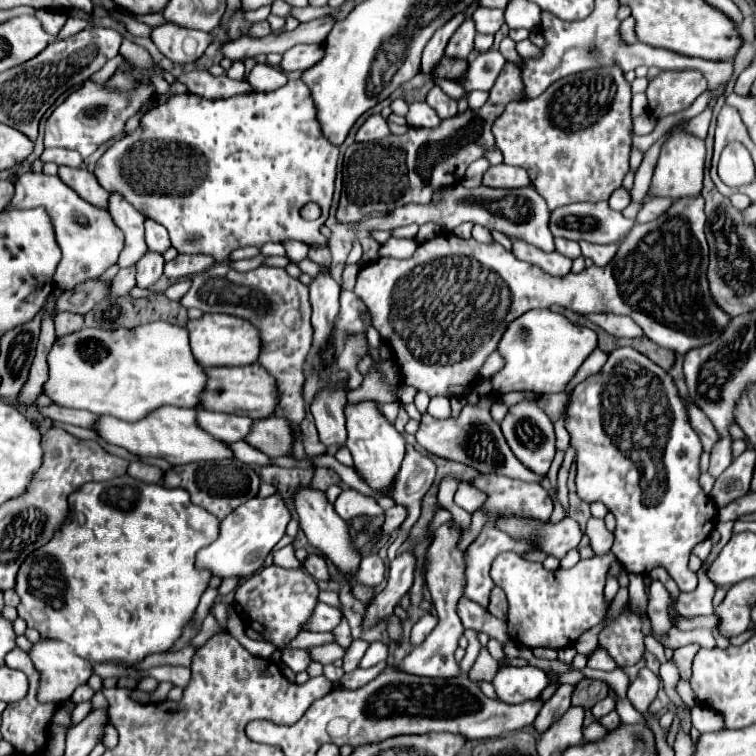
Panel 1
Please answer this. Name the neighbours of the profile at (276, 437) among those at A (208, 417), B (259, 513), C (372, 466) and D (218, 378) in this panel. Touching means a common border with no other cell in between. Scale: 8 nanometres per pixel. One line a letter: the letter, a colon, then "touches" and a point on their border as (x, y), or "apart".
A: touches (250, 431)
B: apart
C: apart
D: touches (266, 417)

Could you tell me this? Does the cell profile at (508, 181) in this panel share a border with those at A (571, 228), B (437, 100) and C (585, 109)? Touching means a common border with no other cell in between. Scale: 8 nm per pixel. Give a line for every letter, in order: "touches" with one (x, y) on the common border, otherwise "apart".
A: apart
B: apart
C: touches (518, 166)

